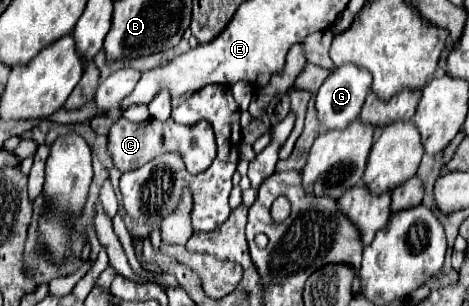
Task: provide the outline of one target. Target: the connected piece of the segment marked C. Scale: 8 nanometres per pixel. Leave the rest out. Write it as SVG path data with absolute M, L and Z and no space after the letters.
M120 118L110 128L108 154L118 170L134 170L134 168L146 164L148 160L152 160L160 154L166 154L166 152L180 154L188 172L202 172L204 168L208 168L212 164L212 160L216 156L216 140L212 126L204 120L200 120L192 126L184 126L184 124L174 122L172 118L168 118L166 122L150 118L150 120L144 120L144 124L132 124L132 122Z

